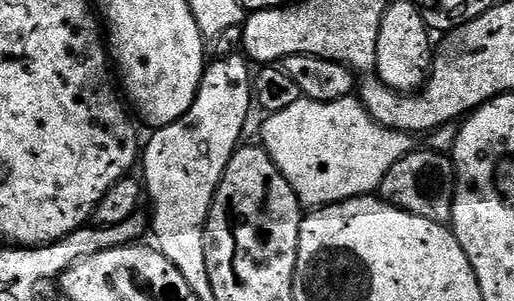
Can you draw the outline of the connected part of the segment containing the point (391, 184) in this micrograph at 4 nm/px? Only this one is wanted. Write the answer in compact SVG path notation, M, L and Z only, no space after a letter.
M434 150L410 152L401 162L394 164L379 183L378 195L387 204L404 208L409 214L429 218L429 222L450 225L455 197L455 165L450 155Z

